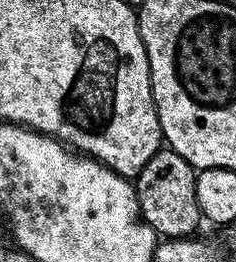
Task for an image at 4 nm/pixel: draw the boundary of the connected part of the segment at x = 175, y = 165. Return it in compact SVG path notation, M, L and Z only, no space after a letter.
M160 148L144 164L136 179L138 203L142 219L154 230L155 235L167 238L189 238L204 219L200 204L196 204L196 171L174 150Z

